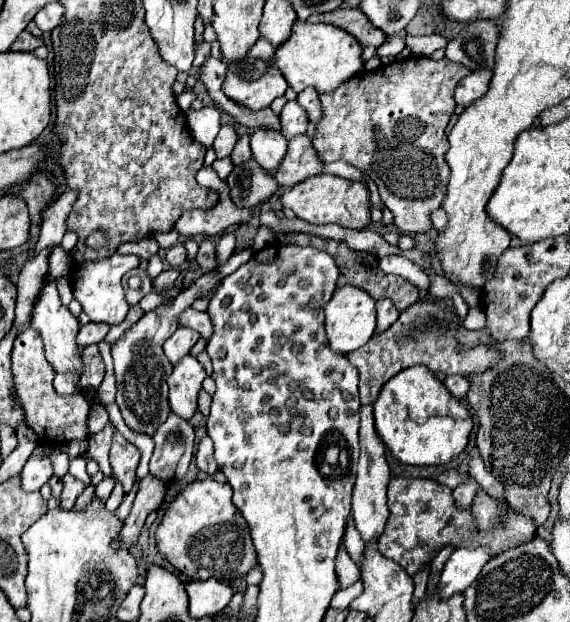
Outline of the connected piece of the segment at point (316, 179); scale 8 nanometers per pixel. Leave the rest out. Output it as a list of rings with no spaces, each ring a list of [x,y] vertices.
[[[314,175],[294,185],[288,193],[282,195],[282,205],[292,209],[298,219],[304,219],[312,225],[336,223],[340,227],[358,229],[370,225],[370,193],[360,181],[348,181],[336,175]]]

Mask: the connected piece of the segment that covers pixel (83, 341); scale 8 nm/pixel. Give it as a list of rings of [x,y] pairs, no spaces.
[[[88,323],[88,325],[82,325],[82,329],[78,333],[78,343],[82,347],[92,345],[92,343],[100,343],[100,341],[104,341],[108,331],[110,331],[110,325],[106,325],[106,323]]]

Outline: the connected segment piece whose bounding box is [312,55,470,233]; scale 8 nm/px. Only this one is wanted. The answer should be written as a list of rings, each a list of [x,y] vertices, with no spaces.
[[[410,55],[406,59],[396,59],[394,63],[382,65],[376,71],[362,71],[354,75],[354,79],[342,83],[338,91],[320,95],[324,117],[312,135],[312,145],[320,161],[332,163],[342,159],[372,177],[380,199],[386,209],[392,211],[394,227],[400,233],[426,233],[432,229],[430,211],[440,207],[450,177],[450,169],[444,161],[444,155],[448,151],[448,137],[444,129],[456,107],[454,89],[466,75],[470,75],[468,67],[452,63],[446,57],[434,61],[430,57]]]

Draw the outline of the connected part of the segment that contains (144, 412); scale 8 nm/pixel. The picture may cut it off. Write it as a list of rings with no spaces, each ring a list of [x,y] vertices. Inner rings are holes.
[[[244,247],[240,251],[234,251],[230,255],[230,259],[224,265],[218,265],[218,269],[214,273],[202,275],[196,285],[192,285],[190,289],[184,289],[178,293],[178,297],[174,299],[172,305],[160,305],[156,311],[146,313],[138,323],[134,323],[134,327],[112,347],[112,357],[114,357],[114,375],[116,375],[116,403],[122,411],[122,417],[126,421],[126,425],[134,431],[134,433],[146,433],[146,435],[154,435],[156,429],[168,419],[170,415],[170,405],[168,405],[168,385],[166,379],[172,373],[172,363],[166,359],[162,345],[164,341],[178,329],[178,315],[188,309],[194,299],[204,297],[206,293],[210,293],[226,275],[234,273],[240,265],[244,265],[250,257],[252,257],[252,247]]]

